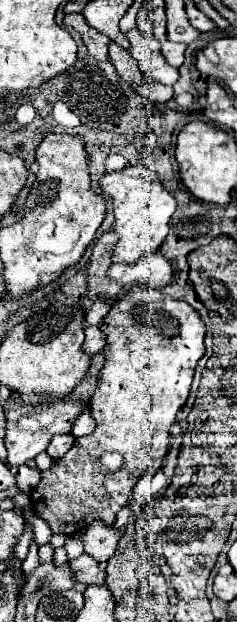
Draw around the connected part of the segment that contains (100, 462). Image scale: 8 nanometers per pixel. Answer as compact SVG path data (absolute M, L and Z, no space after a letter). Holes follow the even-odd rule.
M142 284L128 290L112 306L102 322L102 330L108 340L104 348L106 364L100 370L98 390L90 398L90 414L96 420L96 430L86 438L78 438L62 458L54 460L52 468L42 472L38 488L30 494L34 510L50 524L54 534L78 534L96 518L102 518L106 524L116 520L120 508L130 502L136 480L164 458L170 444L170 426L188 400L194 368L204 356L206 326L200 314L190 304ZM150 442L156 446L152 448Z

